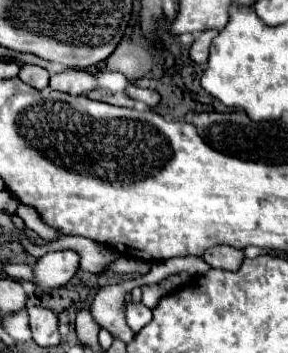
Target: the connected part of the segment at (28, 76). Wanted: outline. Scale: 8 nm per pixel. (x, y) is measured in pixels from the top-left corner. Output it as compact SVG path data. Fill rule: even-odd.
M23 64L23 66L21 66L21 72L19 72L19 78L21 78L25 84L29 84L29 86L33 86L33 88L37 88L37 90L43 90L43 88L49 86L49 72L47 72L45 68L41 68L41 66Z

